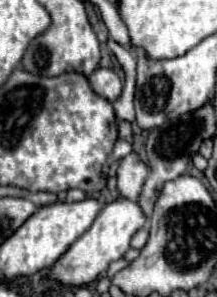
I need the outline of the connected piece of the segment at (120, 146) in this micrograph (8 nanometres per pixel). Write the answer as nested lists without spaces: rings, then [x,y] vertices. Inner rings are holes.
[[[119,139],[119,141],[115,143],[113,153],[111,153],[111,161],[115,161],[115,159],[123,159],[123,157],[129,155],[129,153],[131,153],[131,143],[125,141],[125,139]]]

